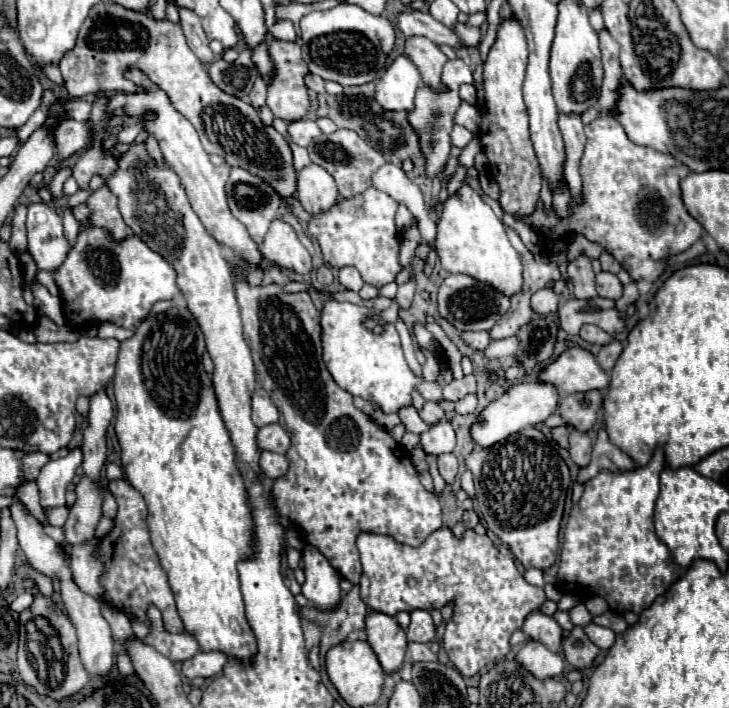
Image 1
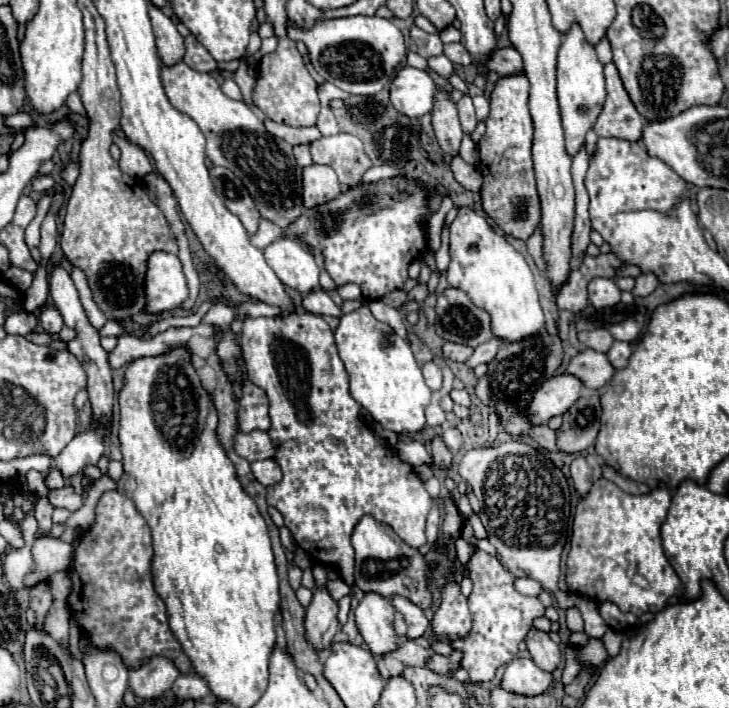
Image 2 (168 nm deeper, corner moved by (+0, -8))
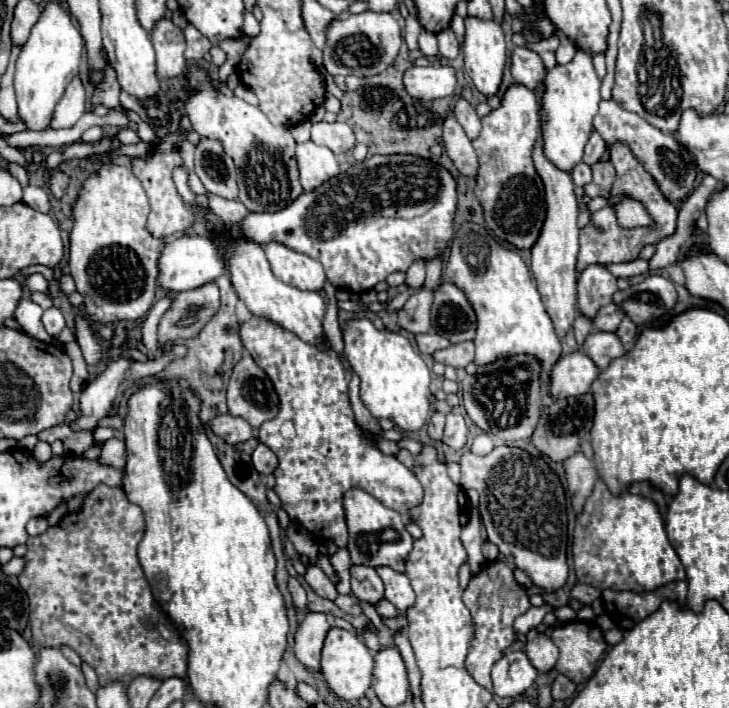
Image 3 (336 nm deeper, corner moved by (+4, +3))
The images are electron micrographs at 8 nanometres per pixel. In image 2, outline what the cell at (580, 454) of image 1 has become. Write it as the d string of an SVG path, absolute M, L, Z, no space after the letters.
M577 454L571 462L571 478L575 482L575 490L579 496L585 496L591 488L591 466L587 464L587 460Z

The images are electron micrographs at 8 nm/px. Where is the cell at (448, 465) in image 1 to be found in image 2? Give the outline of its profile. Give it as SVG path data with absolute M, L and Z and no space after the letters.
M437 436L433 440L433 446L431 446L431 456L433 456L433 466L441 468L441 470L447 470L451 466L451 452L445 448L445 444L441 442L441 436Z

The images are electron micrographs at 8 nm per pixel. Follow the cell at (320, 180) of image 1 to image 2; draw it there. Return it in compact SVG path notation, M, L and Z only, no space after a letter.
M311 164L303 168L303 206L315 208L341 194L337 174L329 166Z

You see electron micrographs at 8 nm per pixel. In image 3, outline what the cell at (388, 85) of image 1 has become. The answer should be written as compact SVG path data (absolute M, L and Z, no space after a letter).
M413 65L405 73L405 87L411 97L417 99L439 99L451 97L457 89L457 75L453 67L417 67Z

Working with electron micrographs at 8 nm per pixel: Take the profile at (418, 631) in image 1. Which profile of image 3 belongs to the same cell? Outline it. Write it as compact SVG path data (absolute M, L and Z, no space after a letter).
M377 567L377 575L383 579L385 599L389 599L399 613L405 613L405 609L415 601L415 593L407 575L393 571L391 567Z

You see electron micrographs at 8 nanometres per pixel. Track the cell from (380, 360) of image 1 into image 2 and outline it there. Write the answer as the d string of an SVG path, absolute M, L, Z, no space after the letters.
M363 306L339 318L335 344L349 376L349 392L373 420L397 434L411 434L425 426L425 408L429 406L433 392L423 380L409 342L399 338L389 324L379 322L369 308Z

